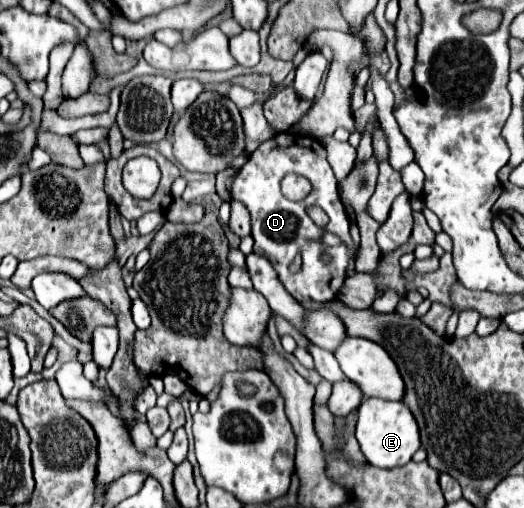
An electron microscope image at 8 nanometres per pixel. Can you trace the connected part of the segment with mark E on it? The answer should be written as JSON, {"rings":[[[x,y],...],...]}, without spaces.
{"rings":[[[366,399],[358,407],[358,425],[356,425],[356,439],[368,463],[392,469],[406,465],[412,455],[420,449],[420,433],[412,411],[402,401],[386,401],[386,399]]]}

